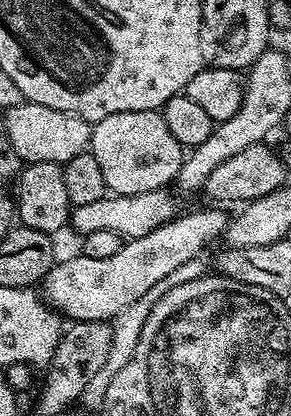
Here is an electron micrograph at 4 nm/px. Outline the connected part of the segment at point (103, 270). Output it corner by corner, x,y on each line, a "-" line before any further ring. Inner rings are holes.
211,205
208,211
180,214
165,225
145,233
145,237
126,240
113,257
85,257
75,253
72,259
60,258
43,279
41,294
60,316
68,320
77,323
114,320
121,309
149,293
161,277
169,277
177,265
200,258
209,243
214,239
222,240
229,222
229,215
223,211
226,210

